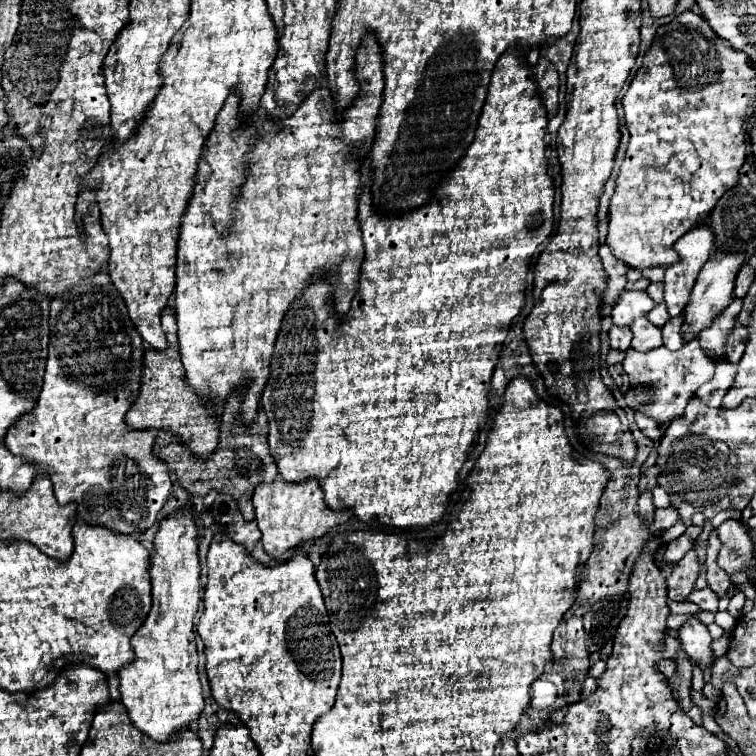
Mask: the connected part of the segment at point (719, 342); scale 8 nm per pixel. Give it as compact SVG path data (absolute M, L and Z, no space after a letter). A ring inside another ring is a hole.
M733 298L731 304L727 308L723 308L711 322L711 326L707 326L705 330L699 332L699 342L703 350L713 352L713 358L719 360L725 356L725 342L727 342L727 334L735 324L735 316L741 312L743 306L743 298Z

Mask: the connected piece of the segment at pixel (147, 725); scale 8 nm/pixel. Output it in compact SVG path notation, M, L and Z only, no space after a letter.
M179 510L159 524L159 532L155 534L155 550L151 556L151 586L153 586L153 606L143 622L143 626L133 634L131 646L135 650L133 664L125 666L119 674L119 694L125 704L129 718L137 730L147 734L157 742L167 742L181 728L191 728L193 722L199 720L205 700L201 694L201 682L197 674L197 646L193 634L193 618L201 600L201 584L199 584L199 558L197 558L197 528L193 516L185 510Z

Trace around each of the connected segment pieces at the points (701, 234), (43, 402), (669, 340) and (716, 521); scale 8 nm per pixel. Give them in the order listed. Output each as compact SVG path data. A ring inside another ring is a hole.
M697 224L693 230L685 232L675 244L673 250L679 254L679 262L671 264L665 270L665 304L671 316L679 316L689 302L693 282L701 266L711 256L715 246L715 236L711 226Z
M105 272L95 274L93 278L89 278L89 282L81 282L81 286L73 286L73 290L69 290L69 294L61 294L61 298L53 298L51 300L51 318L49 318L49 328L51 328L51 340L49 340L49 358L47 358L47 368L45 368L45 384L39 396L37 406L33 408L33 414L27 414L25 418L21 418L21 424L13 426L13 430L9 430L9 434L5 436L5 448L31 462L33 466L37 466L39 472L45 472L49 476L49 480L53 482L53 492L59 504L69 504L75 502L77 504L77 514L83 522L91 524L91 526L103 526L109 528L117 534L127 534L127 536L139 536L141 532L145 532L147 528L151 528L157 520L159 510L163 508L163 504L169 500L169 492L171 492L171 478L167 474L167 466L157 460L153 456L153 444L155 444L155 434L147 432L147 430L131 430L125 424L125 414L127 410L133 406L133 402L139 396L139 388L141 388L141 372L143 372L143 340L139 340L139 334L133 326L133 322L129 320L129 314L125 310L125 302L121 298L121 294L117 294L117 290L111 284L111 278ZM81 368L95 368L97 372L93 374L85 374Z
M683 314L679 318L671 318L663 328L663 344L669 350L679 350L685 344L685 334L683 334L683 326L685 326L685 318Z
M728 509L722 512L719 512L714 518L711 519L712 529L719 527L723 522L733 519L738 520L741 516L741 513L734 510Z

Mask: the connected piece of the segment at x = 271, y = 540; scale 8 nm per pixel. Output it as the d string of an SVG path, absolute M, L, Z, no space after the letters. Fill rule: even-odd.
M277 476L275 482L257 486L251 502L255 508L255 520L263 534L263 548L271 558L281 558L287 550L299 546L301 542L323 538L333 528L345 524L351 516L345 512L333 512L325 506L323 492L317 486L317 480L289 484L281 476Z

